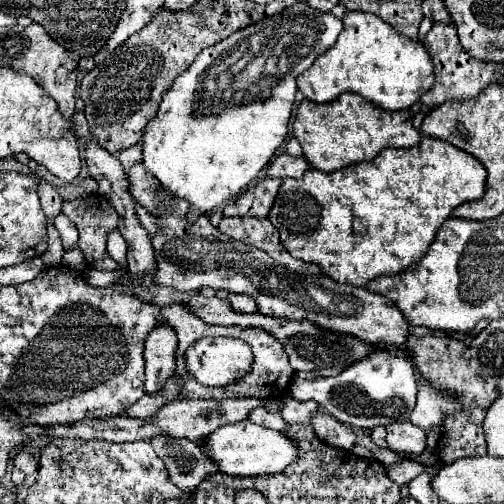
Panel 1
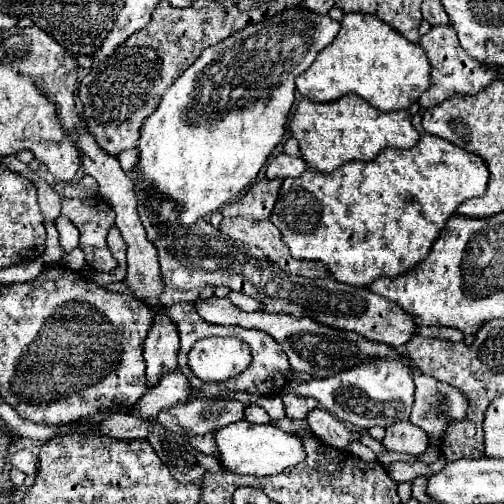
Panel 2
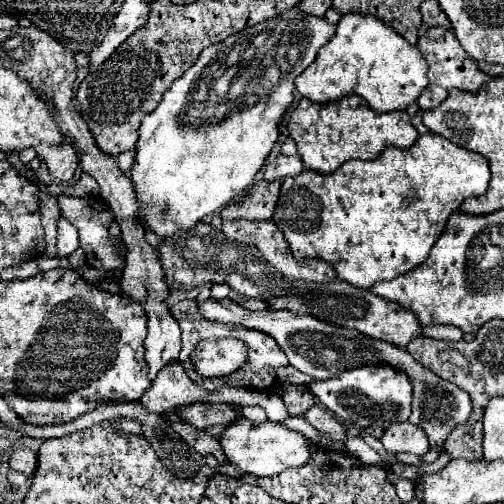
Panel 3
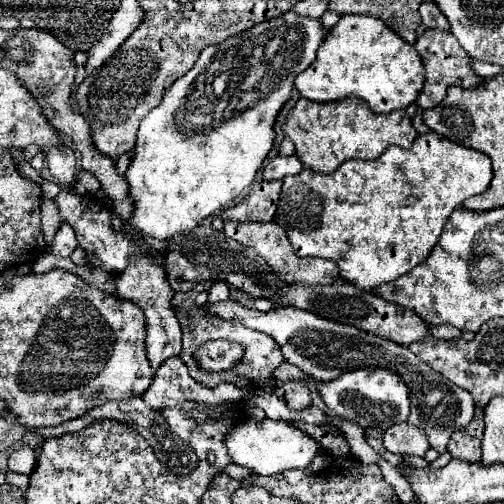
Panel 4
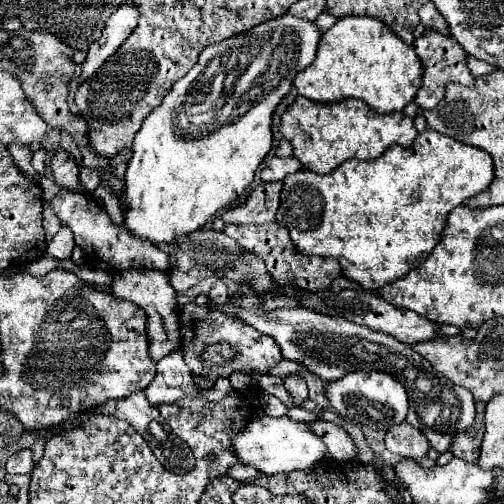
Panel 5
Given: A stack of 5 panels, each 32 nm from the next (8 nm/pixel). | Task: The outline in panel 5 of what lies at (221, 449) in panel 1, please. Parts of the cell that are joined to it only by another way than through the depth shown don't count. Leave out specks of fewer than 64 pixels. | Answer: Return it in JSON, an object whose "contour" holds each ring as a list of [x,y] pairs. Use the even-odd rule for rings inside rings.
{"contour":[[[264,416],[262,420],[256,418],[256,420],[248,422],[234,436],[232,452],[240,464],[252,466],[266,476],[280,474],[280,472],[292,472],[292,470],[304,470],[304,468],[310,468],[312,464],[316,464],[316,460],[328,456],[324,442],[320,442],[318,436],[310,432],[310,426],[306,422],[298,422],[298,420],[286,418],[286,416],[284,418]]]}

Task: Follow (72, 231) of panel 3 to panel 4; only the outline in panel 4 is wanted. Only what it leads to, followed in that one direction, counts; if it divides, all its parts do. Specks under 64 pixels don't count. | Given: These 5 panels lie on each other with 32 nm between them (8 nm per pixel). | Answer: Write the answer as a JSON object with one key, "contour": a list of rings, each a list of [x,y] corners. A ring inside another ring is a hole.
{"contour":[[[60,222],[60,228],[58,228],[56,238],[54,238],[54,244],[52,244],[52,252],[56,256],[68,258],[76,248],[78,248],[78,242],[76,242],[74,228],[70,228],[68,222]]]}

